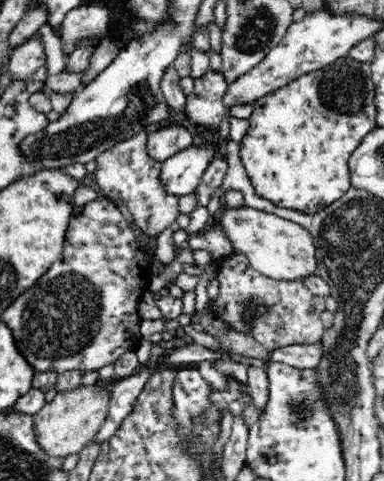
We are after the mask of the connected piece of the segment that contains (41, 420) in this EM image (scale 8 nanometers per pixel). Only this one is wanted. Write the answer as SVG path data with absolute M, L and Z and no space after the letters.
M103 383L93 386L77 386L69 392L58 392L51 402L33 415L35 439L47 456L65 459L69 454L78 453L95 434L107 418L110 403L109 392L102 390Z

